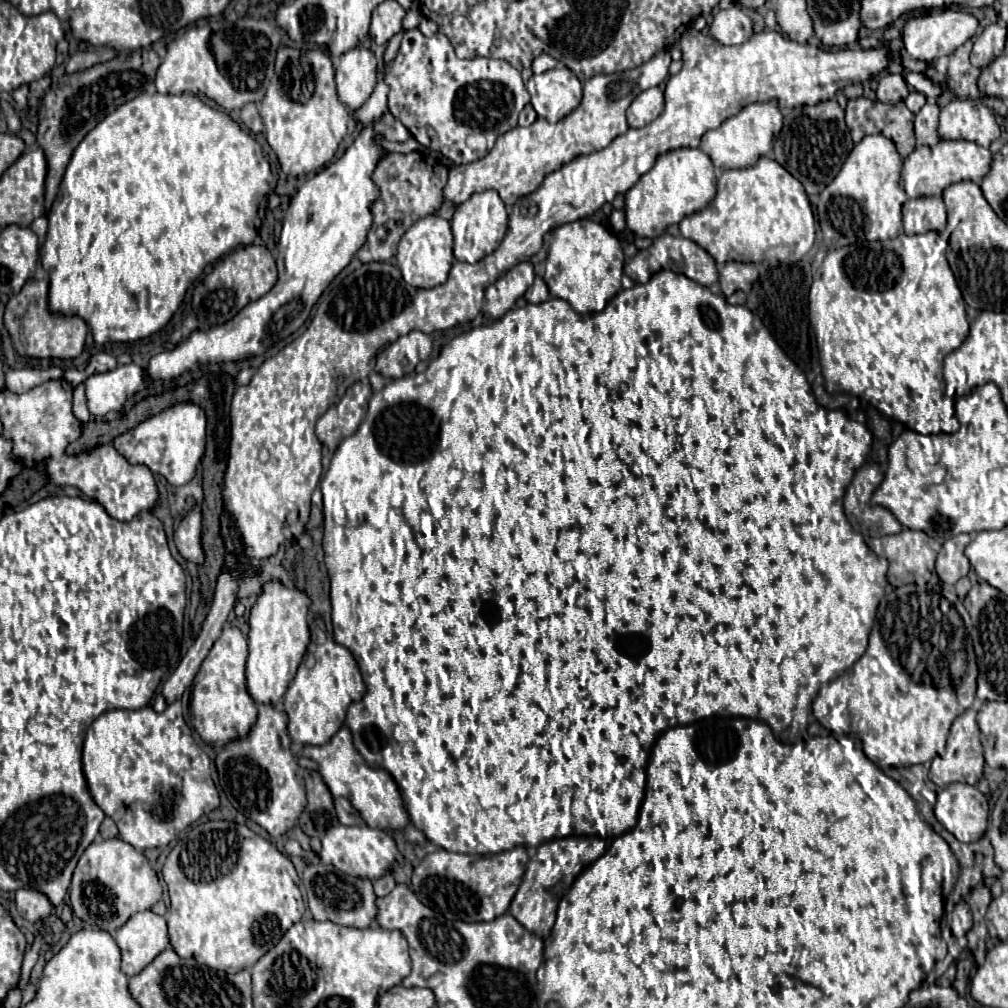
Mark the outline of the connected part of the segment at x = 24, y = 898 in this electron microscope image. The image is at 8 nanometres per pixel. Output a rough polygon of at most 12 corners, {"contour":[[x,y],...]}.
{"contour":[[30,888],[16,890],[18,914],[40,922],[52,912],[46,894]]}

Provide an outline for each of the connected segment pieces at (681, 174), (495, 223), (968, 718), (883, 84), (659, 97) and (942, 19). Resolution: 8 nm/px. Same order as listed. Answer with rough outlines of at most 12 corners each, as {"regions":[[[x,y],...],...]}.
{"regions":[[[700,148],[658,156],[626,192],[626,224],[658,238],[716,194]],[[496,190],[452,218],[456,260],[474,264],[502,242],[508,212]],[[976,710],[952,724],[946,752],[933,759],[929,778],[976,784],[982,774]],[[884,74],[876,96],[880,102],[898,104],[908,98],[902,74]],[[662,88],[636,96],[628,108],[628,126],[642,128],[664,110]],[[962,10],[906,20],[906,52],[924,62],[954,52],[978,30]]]}

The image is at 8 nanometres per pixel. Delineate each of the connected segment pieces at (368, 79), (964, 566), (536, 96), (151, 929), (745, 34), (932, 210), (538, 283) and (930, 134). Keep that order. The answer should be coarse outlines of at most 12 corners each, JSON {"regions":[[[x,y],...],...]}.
{"regions":[[[352,48],[338,58],[338,98],[358,110],[376,86],[376,56]],[[970,534],[944,542],[936,574],[946,584],[956,584],[968,574],[970,562],[964,548]],[[566,66],[532,76],[526,88],[536,114],[562,120],[582,100]],[[136,912],[118,928],[124,974],[168,948],[166,920]],[[738,6],[720,10],[710,36],[720,44],[742,44],[752,20]],[[938,196],[902,206],[904,232],[946,228],[946,206]],[[540,276],[526,290],[524,298],[538,304],[550,298],[548,288]],[[924,104],[916,114],[916,144],[934,146],[938,104]]]}

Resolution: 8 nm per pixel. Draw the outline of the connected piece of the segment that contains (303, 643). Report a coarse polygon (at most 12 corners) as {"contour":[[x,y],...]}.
{"contour":[[280,580],[248,620],[254,702],[284,696],[310,642],[312,600]]}

